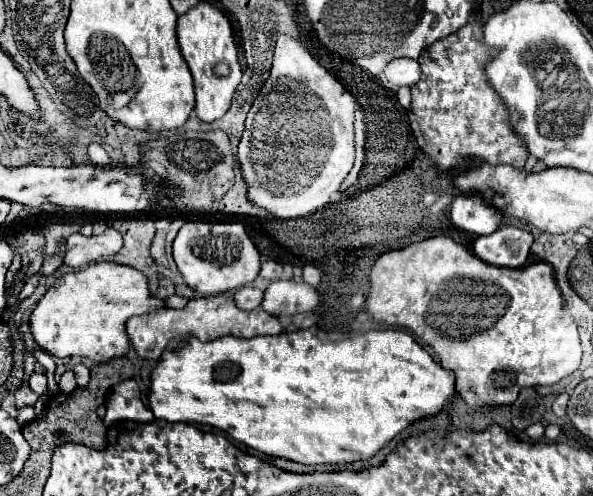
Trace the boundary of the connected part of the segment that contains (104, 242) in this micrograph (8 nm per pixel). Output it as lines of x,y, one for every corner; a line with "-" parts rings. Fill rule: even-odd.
107,227
101,235
93,235
93,237
73,233
65,241
65,259
63,259
63,263
67,267
73,267
73,269
85,267
91,261
97,261
101,257
119,253
121,247
123,247
123,237
113,227

